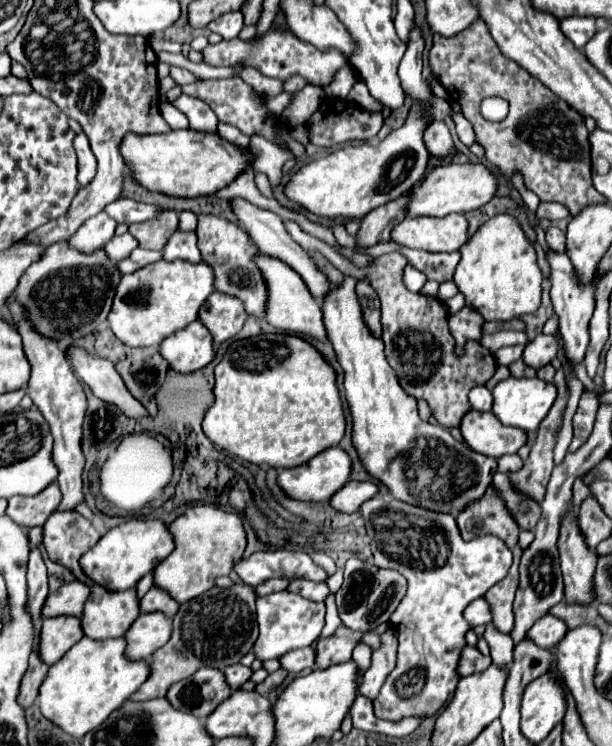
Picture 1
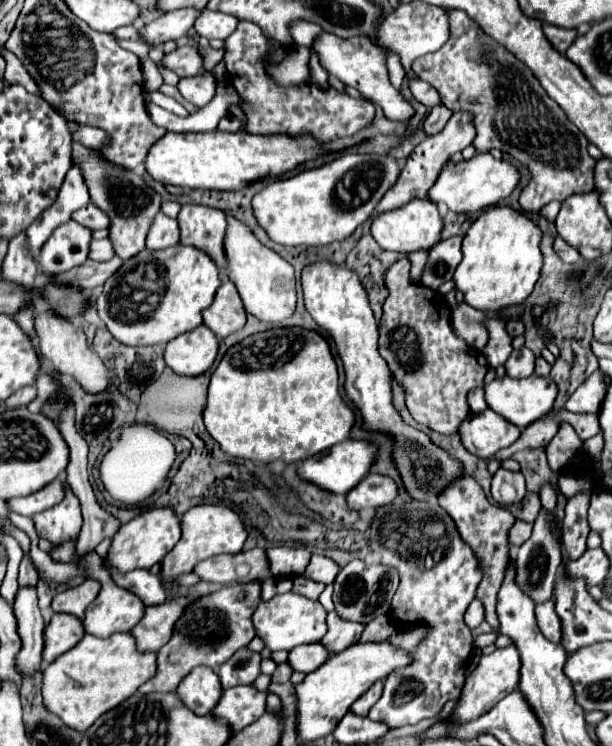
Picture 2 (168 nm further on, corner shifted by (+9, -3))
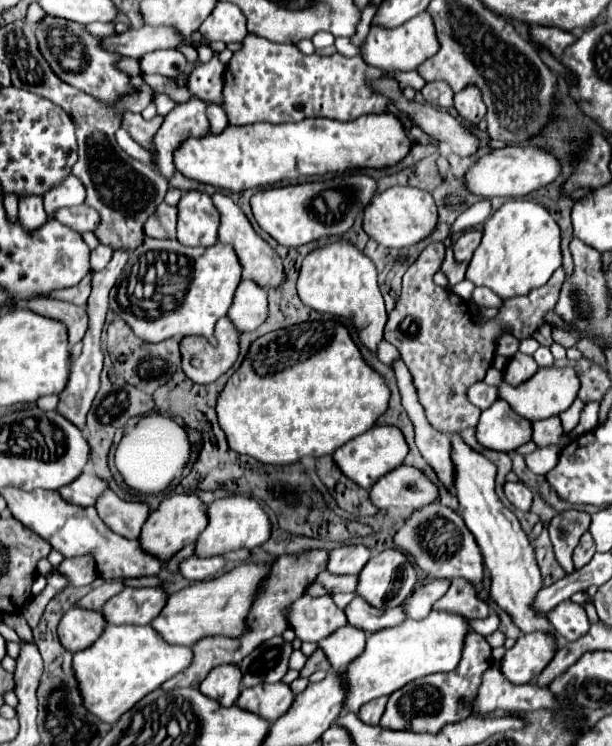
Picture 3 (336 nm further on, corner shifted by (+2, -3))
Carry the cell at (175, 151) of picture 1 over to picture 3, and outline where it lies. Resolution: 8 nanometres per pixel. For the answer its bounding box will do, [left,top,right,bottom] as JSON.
[174,113,412,193]

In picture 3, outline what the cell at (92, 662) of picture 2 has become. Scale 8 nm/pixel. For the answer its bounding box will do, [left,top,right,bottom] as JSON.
[72,625,190,723]

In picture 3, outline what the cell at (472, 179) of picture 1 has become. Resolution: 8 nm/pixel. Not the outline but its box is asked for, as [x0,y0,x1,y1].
[462,147,560,199]

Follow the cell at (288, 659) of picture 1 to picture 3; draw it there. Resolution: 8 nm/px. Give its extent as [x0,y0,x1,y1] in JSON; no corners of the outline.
[318,625,366,673]

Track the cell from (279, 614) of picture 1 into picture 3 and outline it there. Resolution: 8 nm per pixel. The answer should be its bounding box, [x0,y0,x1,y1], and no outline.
[286,595,346,641]

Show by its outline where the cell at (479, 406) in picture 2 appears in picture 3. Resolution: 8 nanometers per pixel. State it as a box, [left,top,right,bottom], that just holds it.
[468,381,498,409]

